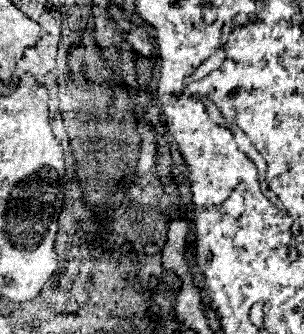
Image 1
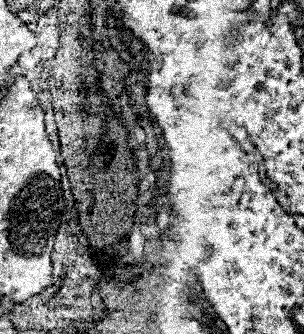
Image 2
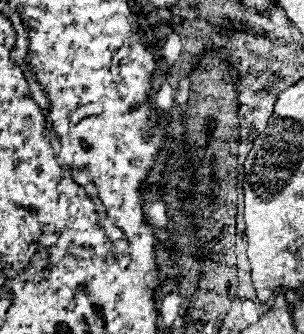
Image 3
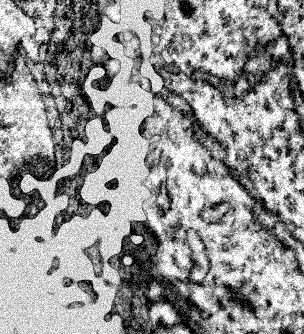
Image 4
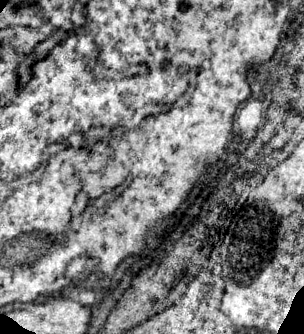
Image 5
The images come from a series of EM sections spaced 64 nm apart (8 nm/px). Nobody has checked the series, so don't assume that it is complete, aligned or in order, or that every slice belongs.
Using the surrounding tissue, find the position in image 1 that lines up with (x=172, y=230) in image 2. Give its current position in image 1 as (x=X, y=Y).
(x=169, y=214)

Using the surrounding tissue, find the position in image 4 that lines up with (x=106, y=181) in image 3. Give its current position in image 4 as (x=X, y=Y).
(x=192, y=138)

